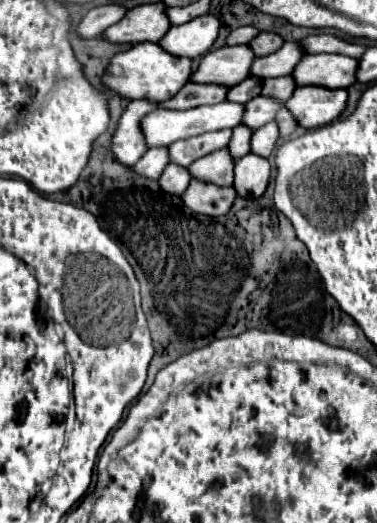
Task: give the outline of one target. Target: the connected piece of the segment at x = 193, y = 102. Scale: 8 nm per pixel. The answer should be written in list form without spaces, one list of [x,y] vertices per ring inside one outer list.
[[[189,81],[181,93],[177,93],[177,97],[161,103],[161,107],[165,109],[191,109],[197,105],[215,105],[227,99],[227,85],[217,85],[217,83],[193,83]]]

